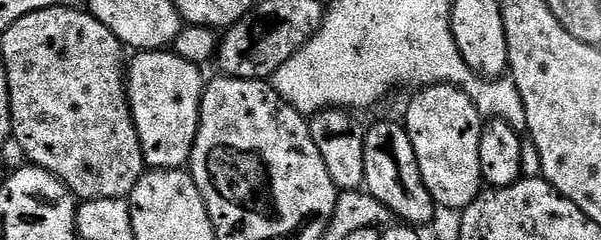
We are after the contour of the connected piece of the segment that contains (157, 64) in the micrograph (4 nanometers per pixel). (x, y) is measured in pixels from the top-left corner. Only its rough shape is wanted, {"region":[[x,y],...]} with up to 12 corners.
{"region":[[169,50],[128,63],[130,112],[150,169],[189,164],[199,64]]}

